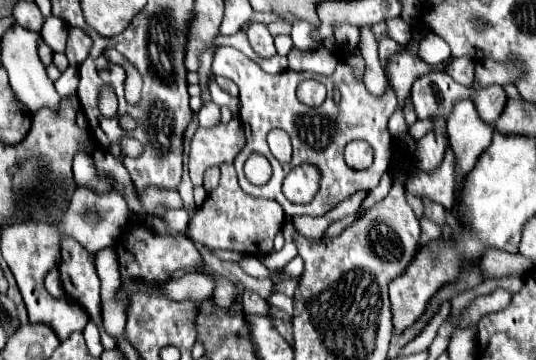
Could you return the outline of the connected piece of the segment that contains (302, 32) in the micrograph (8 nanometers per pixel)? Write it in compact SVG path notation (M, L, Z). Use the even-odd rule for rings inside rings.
M295 21L293 23L293 31L289 35L291 41L293 41L293 47L297 47L297 49L309 49L309 47L317 45L319 41L311 39L311 29L315 29L315 27L311 27L307 21Z

